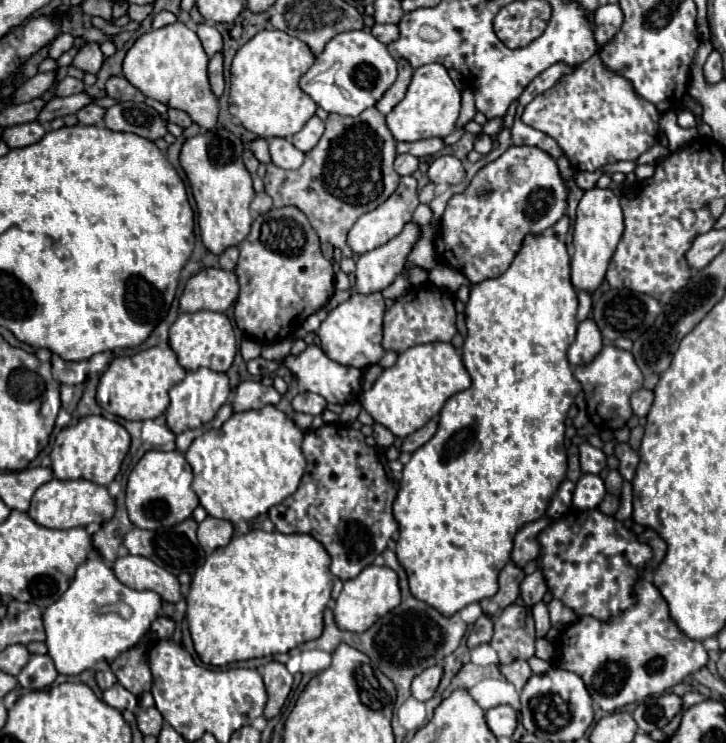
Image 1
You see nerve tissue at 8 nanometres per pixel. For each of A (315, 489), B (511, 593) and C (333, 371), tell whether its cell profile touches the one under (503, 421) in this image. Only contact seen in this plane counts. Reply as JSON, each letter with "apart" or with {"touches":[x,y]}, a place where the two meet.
{"A":{"touches":[393,504]},"B":{"touches":[498,580]},"C":"apart"}

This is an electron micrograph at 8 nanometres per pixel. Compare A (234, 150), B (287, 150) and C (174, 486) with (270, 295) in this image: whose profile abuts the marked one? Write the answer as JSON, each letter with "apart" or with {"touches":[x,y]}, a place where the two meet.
{"A":{"touches":[249,231]},"B":"apart","C":"apart"}

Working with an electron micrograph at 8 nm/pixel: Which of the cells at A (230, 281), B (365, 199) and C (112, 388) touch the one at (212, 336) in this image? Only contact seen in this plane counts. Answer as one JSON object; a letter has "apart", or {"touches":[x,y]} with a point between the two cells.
{"A":{"touches":[203,309]},"B":"apart","C":{"touches":[177,358]}}

